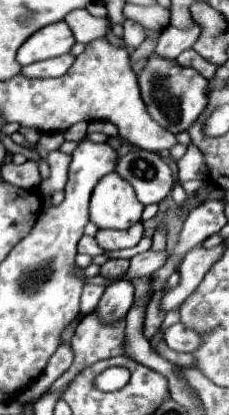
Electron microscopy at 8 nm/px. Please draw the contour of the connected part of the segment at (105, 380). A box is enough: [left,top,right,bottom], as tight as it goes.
[94,368,130,392]

